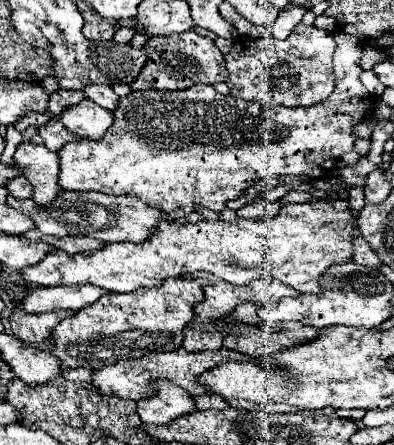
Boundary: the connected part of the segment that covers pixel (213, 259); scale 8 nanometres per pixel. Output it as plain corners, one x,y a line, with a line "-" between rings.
314,198
312,202
282,206
280,214
272,222
236,218
234,222
204,220
198,224
188,224
188,222
162,224
162,228
158,228
158,232
142,244
134,244
134,242
106,244
106,248
102,248
98,252
84,252
84,254
66,254
62,250
54,250
38,264
24,268
20,272
20,278
24,284
30,284
30,286
70,286
70,284
90,282
90,284
96,284
108,292
134,292
136,288
162,286
162,282
166,278
178,278
178,276
194,274
200,270
210,272
214,276
220,276
222,280
226,280
230,284
244,286
244,284
254,280
254,272
260,274
262,270
266,270
274,278
284,282
286,286
298,288
300,284
304,284
308,280
318,280
320,276
324,276
330,266
350,262
354,256
352,240
356,236
360,236
360,230
356,228
356,214
350,212
348,200
342,200
342,198
336,198
336,200
320,198
318,200
318,198

